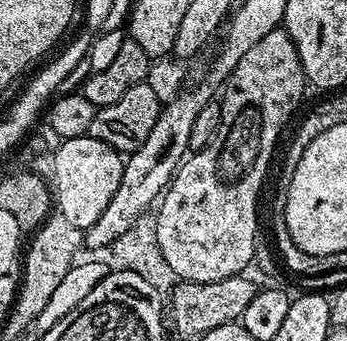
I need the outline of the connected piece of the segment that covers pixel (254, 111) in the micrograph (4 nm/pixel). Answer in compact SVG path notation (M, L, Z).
M279 29L268 33L268 37L264 37L264 41L252 45L252 49L248 49L248 53L244 53L244 57L240 57L236 69L231 73L230 78L227 79L224 84L224 90L226 90L226 96L221 96L220 99L222 104L222 123L218 126L218 134L215 135L214 139L203 151L195 151L189 157L183 159L182 166L178 168L178 172L176 172L173 179L170 180L169 187L166 188L156 207L156 235L160 251L162 251L164 259L168 261L168 265L171 266L174 276L182 281L220 281L222 278L241 275L242 270L244 270L246 266L255 262L254 246L258 243L258 194L262 191L262 182L266 179L266 170L270 167L270 158L274 155L274 146L278 143L278 134L281 133L282 126L289 121L290 114L294 111L294 106L302 99L302 94L308 90L306 74L302 68L298 50L290 34L284 29Z

